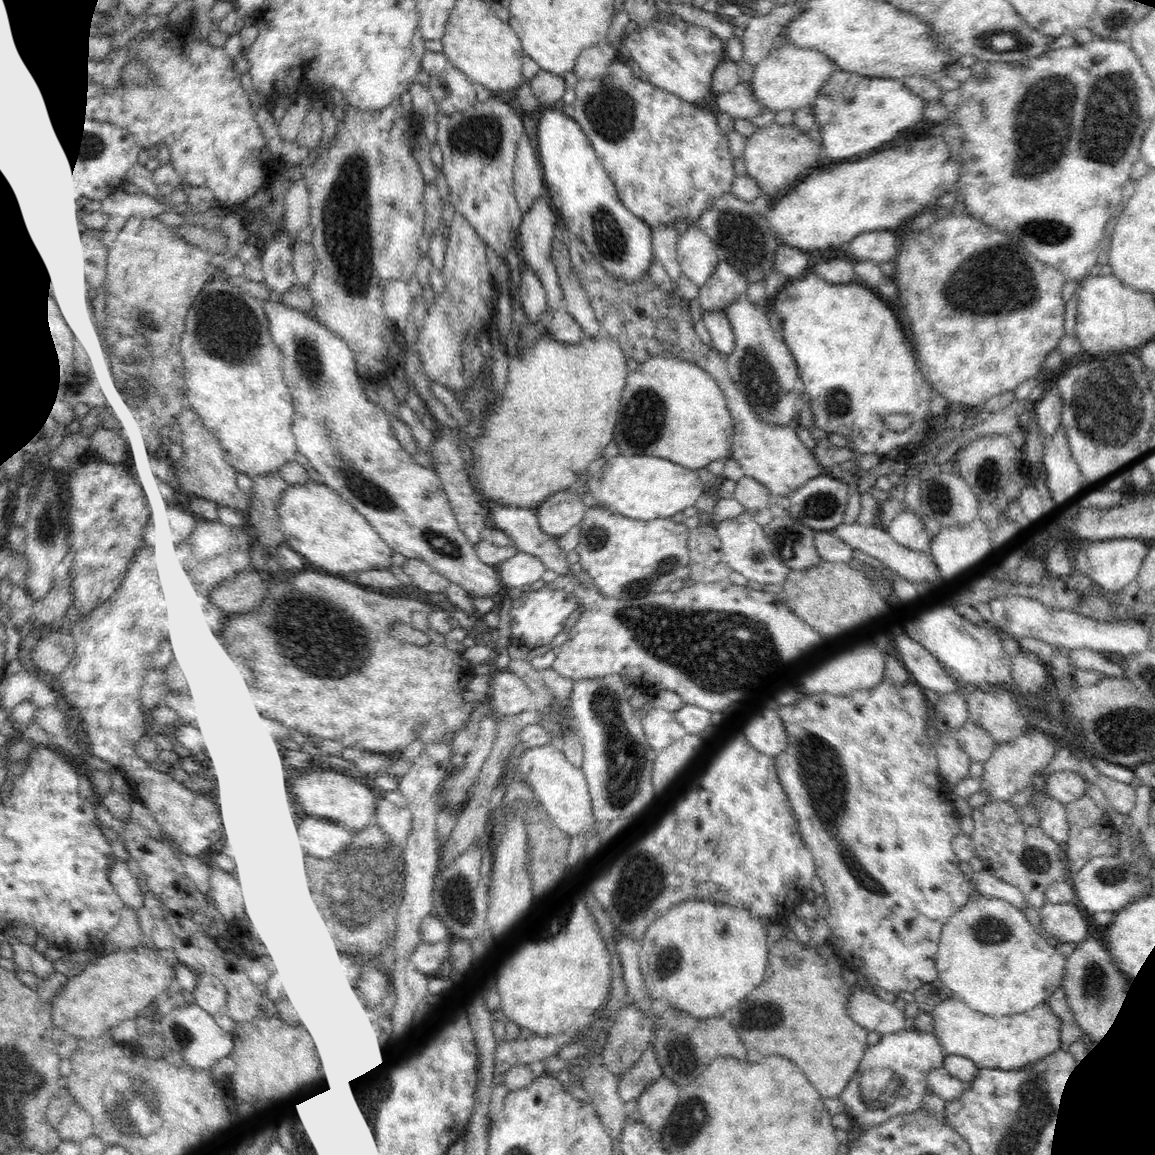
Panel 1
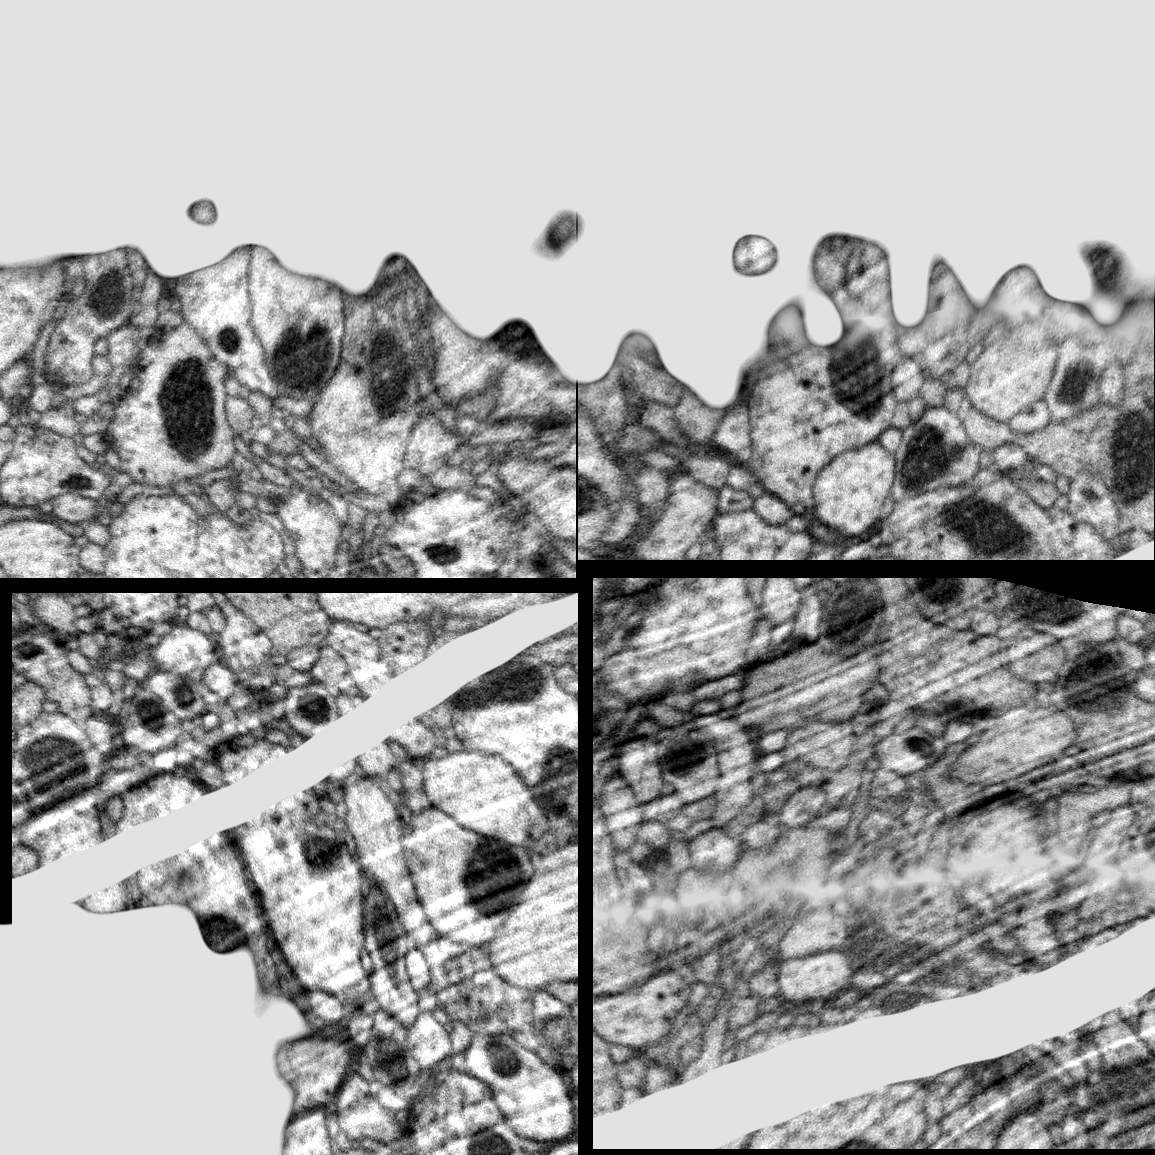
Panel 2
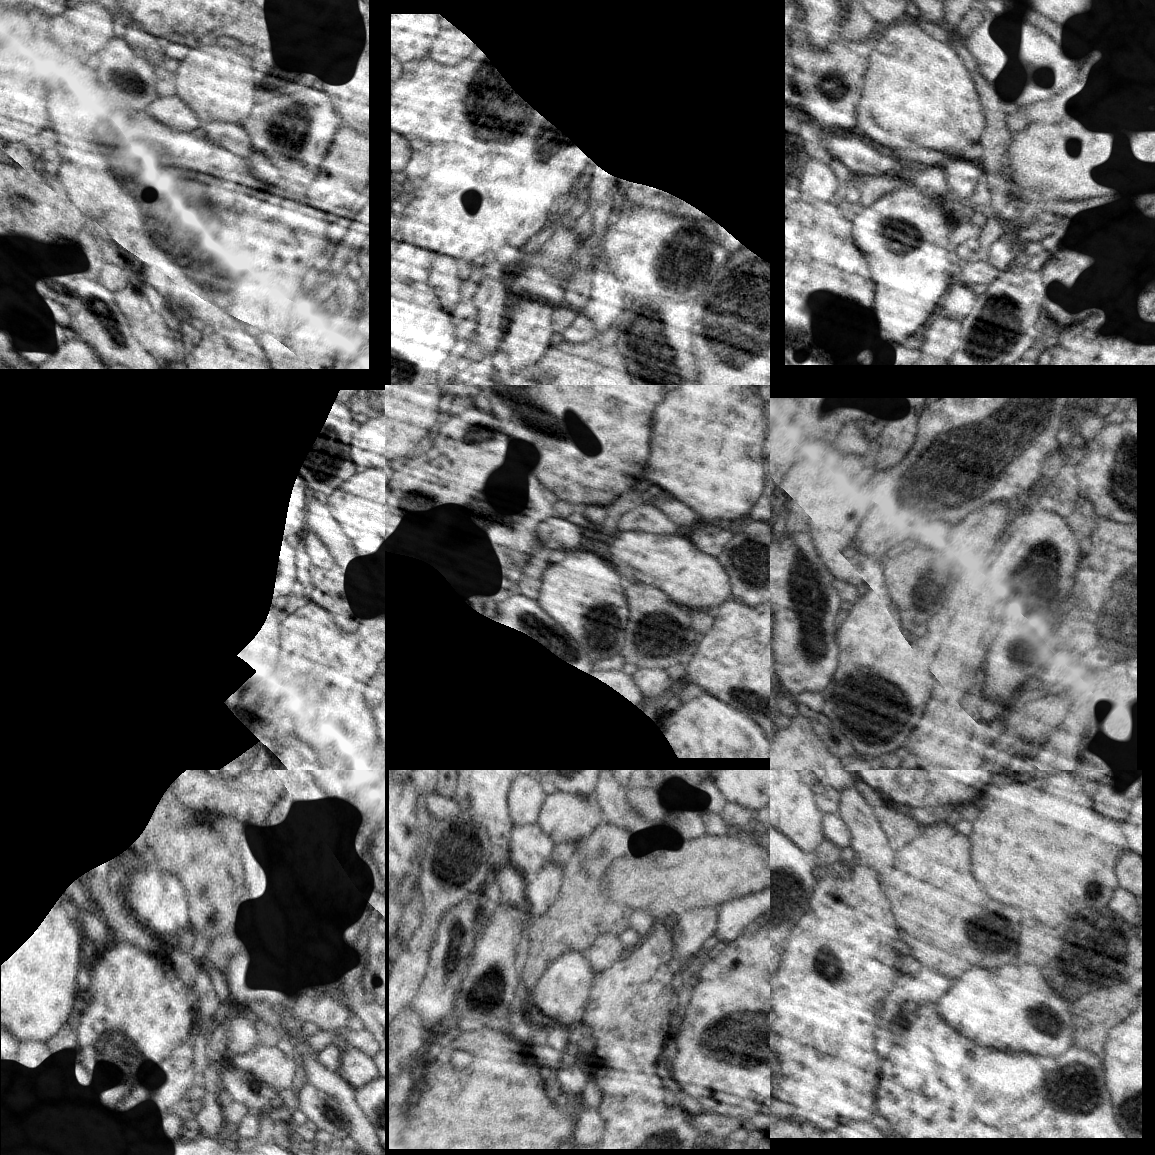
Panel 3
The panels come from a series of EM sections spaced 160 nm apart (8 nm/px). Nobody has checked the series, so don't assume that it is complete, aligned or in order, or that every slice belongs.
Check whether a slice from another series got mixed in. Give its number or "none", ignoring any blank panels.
none

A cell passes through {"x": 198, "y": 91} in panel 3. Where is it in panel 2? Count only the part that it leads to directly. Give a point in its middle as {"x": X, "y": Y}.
{"x": 1006, "y": 377}

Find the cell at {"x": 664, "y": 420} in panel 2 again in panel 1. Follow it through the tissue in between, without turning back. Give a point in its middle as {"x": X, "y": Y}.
{"x": 1054, "y": 824}

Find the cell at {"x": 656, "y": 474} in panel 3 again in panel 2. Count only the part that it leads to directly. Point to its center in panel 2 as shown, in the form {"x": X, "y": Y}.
{"x": 311, "y": 894}

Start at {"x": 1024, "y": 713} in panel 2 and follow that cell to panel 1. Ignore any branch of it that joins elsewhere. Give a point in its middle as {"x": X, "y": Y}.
{"x": 115, "y": 989}

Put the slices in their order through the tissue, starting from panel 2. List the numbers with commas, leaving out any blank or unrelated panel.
2, 1, 3

